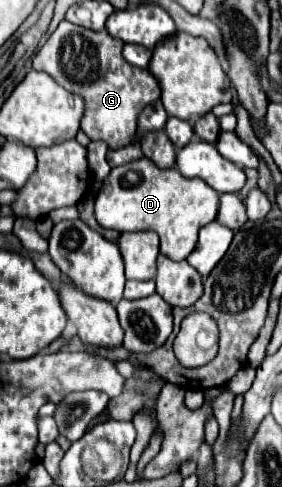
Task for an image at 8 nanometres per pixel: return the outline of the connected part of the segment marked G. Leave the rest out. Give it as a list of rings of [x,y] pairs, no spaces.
[[[61,21],[55,33],[33,57],[33,69],[49,73],[61,87],[81,95],[85,103],[81,131],[91,141],[105,141],[109,149],[125,147],[135,137],[137,115],[161,95],[157,79],[147,71],[129,65],[121,55],[121,39],[113,39],[105,29],[91,31],[69,21]]]

